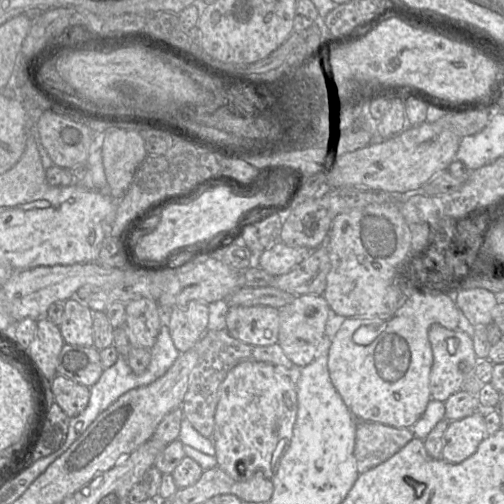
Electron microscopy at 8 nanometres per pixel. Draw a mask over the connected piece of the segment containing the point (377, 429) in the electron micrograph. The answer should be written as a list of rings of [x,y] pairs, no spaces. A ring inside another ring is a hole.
[[[358,421],[354,456],[359,474],[387,461],[414,437],[411,428],[394,428],[376,422]]]

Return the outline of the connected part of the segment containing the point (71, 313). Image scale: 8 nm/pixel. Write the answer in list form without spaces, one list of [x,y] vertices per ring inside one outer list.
[[[76,298],[65,301],[62,323],[59,326],[65,344],[94,347],[93,313]]]

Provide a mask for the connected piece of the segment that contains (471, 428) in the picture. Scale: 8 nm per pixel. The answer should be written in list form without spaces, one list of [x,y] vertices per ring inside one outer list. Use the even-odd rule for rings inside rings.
[[[485,411],[475,412],[471,416],[449,422],[444,433],[442,459],[459,464],[472,456],[486,437]]]

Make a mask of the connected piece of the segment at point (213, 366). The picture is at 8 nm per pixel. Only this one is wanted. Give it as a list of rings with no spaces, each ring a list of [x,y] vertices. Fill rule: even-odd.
[[[226,329],[207,330],[194,345],[194,349],[198,354],[198,364],[190,373],[182,410],[184,418],[205,438],[211,438],[214,431],[219,386],[227,373],[239,363],[256,361],[271,364],[278,371],[287,375],[295,385],[300,378],[301,368],[285,355],[278,343],[269,346],[254,346],[236,340]]]

